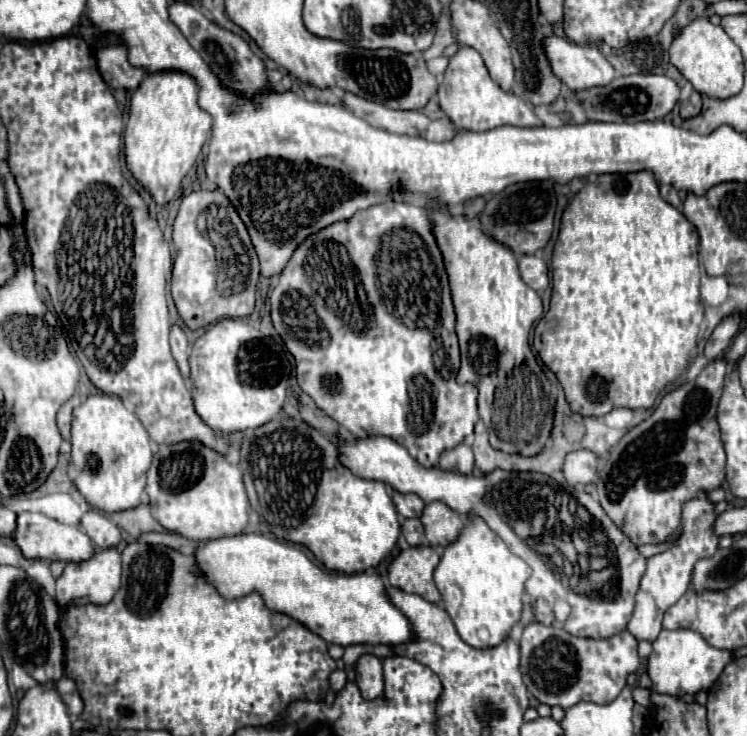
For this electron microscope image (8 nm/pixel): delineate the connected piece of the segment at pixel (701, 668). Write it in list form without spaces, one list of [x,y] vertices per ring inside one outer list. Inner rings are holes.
[[[661,630],[659,638],[653,642],[647,672],[655,692],[681,698],[685,694],[707,692],[729,662],[731,652],[709,646],[709,642],[699,632],[693,634],[693,630]]]

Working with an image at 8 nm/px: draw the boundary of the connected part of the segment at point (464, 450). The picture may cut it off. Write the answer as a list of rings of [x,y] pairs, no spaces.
[[[459,444],[453,450],[443,452],[443,456],[439,458],[439,468],[455,474],[473,474],[473,466],[473,450],[467,444]]]

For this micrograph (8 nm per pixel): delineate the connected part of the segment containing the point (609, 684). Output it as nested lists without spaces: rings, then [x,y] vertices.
[[[529,624],[521,636],[521,676],[529,694],[541,704],[569,708],[581,700],[609,704],[625,688],[625,680],[639,668],[637,640],[627,632],[619,632],[607,640],[591,640],[573,636],[561,628]]]

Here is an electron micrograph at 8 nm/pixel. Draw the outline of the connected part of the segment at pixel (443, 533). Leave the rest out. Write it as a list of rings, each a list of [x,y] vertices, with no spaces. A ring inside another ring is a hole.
[[[431,502],[427,504],[427,512],[423,512],[421,522],[425,526],[425,538],[431,546],[443,546],[447,548],[453,544],[463,530],[463,518],[447,508],[443,502]]]

